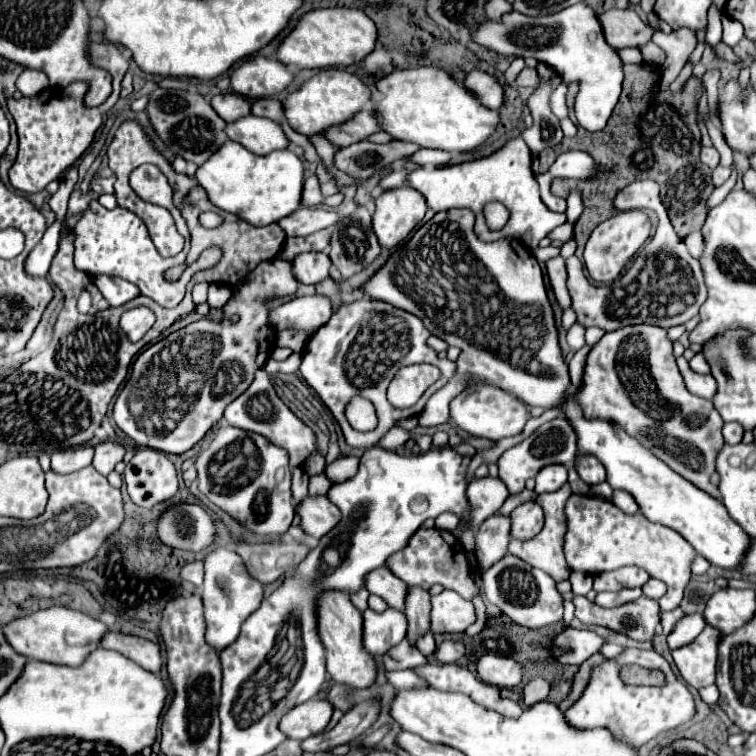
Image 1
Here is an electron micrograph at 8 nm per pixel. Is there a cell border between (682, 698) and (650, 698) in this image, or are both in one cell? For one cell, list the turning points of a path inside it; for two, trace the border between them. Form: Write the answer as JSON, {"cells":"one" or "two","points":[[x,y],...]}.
{"cells":"one","points":[[666,707]]}

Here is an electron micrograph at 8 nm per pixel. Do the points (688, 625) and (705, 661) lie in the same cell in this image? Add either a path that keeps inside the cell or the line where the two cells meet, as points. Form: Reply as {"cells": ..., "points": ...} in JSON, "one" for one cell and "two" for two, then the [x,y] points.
{"cells":"two","points":[[671,650],[679,649],[684,645],[688,645],[688,643],[692,643],[706,628],[707,624]]}

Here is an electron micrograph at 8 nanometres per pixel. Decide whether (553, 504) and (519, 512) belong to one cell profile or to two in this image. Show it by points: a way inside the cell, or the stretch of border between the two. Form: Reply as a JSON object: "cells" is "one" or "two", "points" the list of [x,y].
{"cells":"two","points":[[511,536],[525,541],[534,538],[542,531],[545,525],[545,513],[537,500]]}

